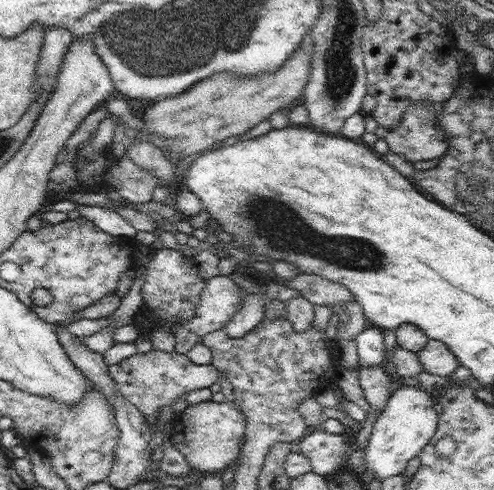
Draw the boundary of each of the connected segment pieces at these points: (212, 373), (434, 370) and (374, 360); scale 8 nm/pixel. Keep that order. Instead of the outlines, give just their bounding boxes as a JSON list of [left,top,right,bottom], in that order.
[[108,348,220,424],[417,339,460,376],[355,325,386,367]]

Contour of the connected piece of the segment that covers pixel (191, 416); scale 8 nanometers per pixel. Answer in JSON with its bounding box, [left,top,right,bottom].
[169,400,245,473]

